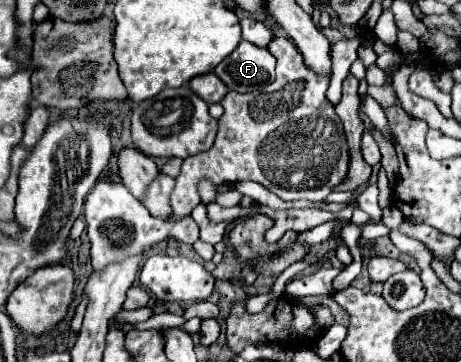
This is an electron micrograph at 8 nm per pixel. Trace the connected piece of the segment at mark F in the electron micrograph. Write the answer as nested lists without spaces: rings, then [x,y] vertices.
[[[240,40],[238,48],[226,56],[214,70],[214,74],[234,92],[256,92],[268,82],[274,82],[276,58],[266,50],[246,40]]]

